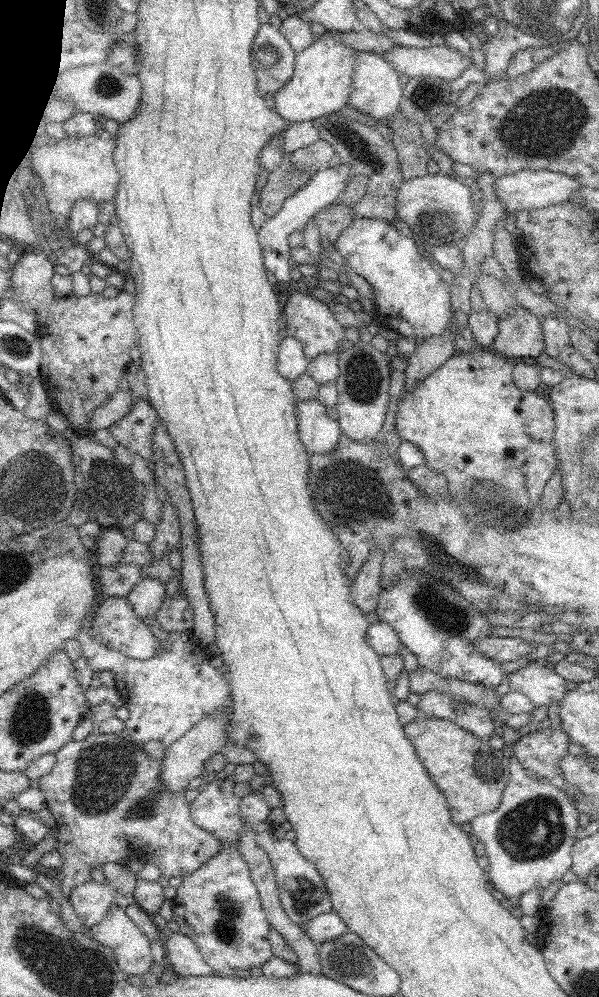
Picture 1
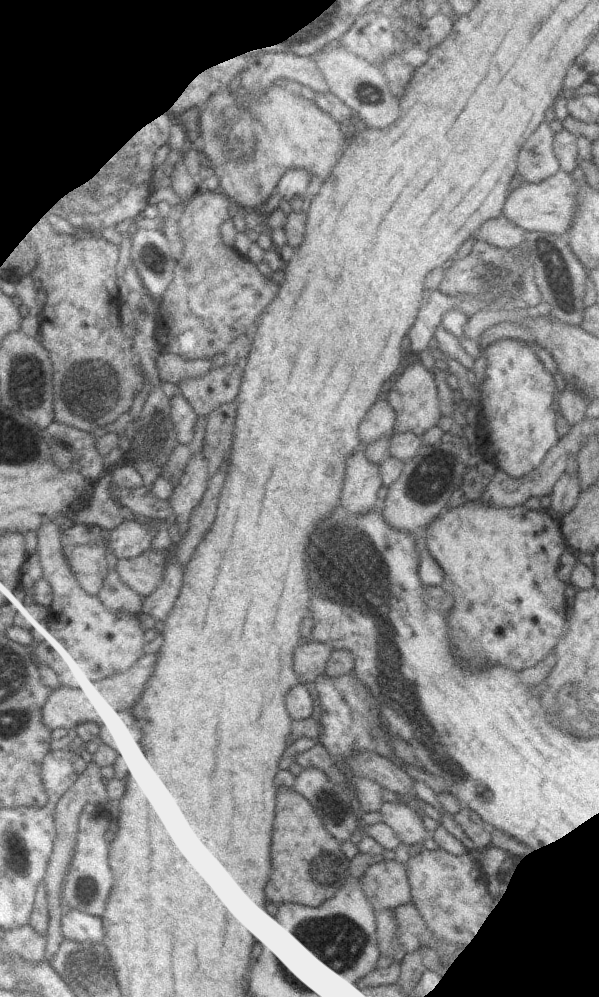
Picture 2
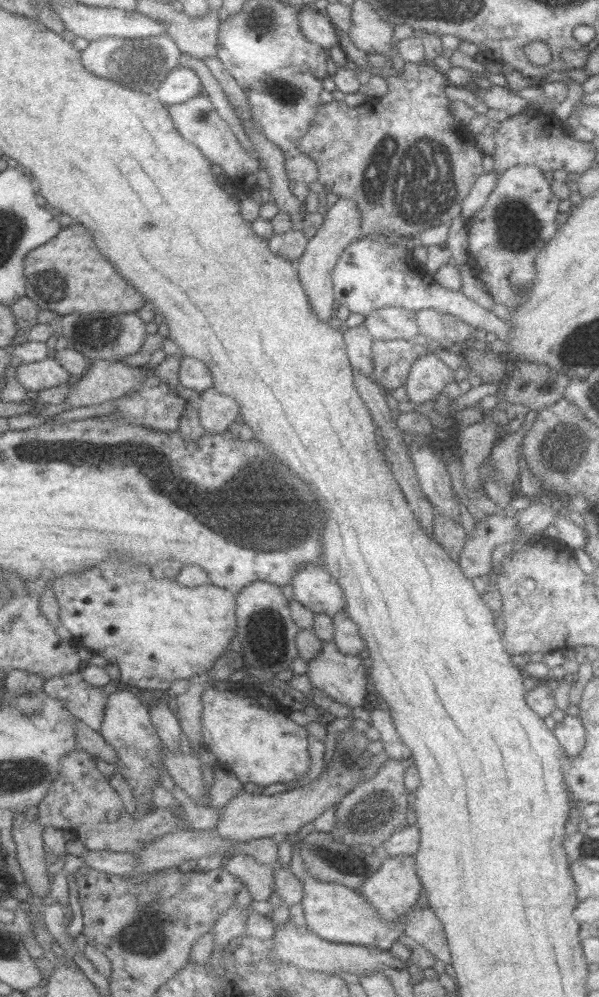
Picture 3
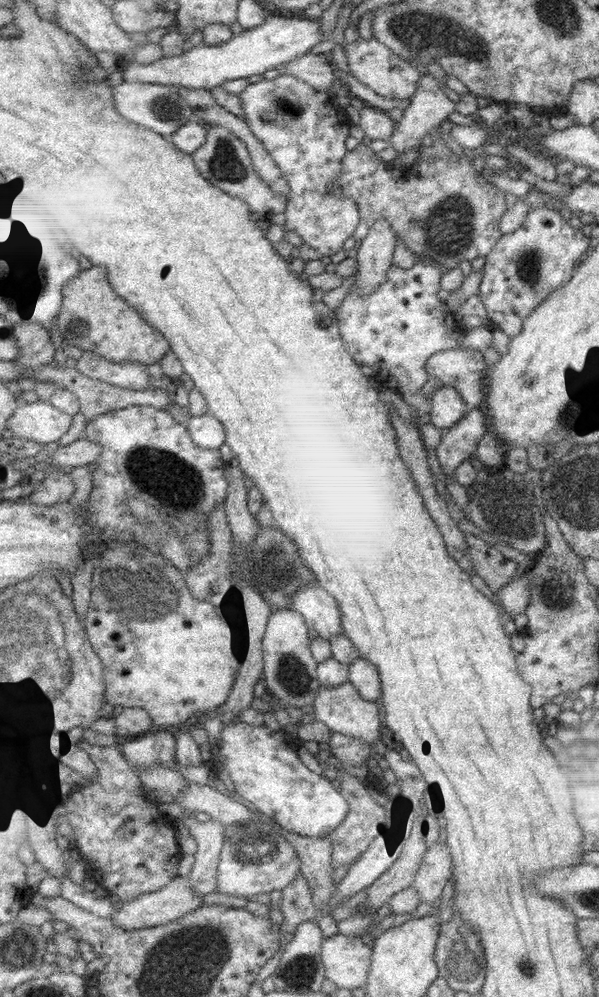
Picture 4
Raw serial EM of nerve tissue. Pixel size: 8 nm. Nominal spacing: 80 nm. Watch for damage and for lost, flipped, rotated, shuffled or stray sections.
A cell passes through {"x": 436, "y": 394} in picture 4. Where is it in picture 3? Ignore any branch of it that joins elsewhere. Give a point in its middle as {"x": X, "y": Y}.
{"x": 428, "y": 375}

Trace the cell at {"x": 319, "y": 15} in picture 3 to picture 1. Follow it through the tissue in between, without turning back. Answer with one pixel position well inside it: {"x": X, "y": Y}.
{"x": 183, "y": 954}

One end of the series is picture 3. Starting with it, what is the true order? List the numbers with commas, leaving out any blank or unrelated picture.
3, 2, 1, 4

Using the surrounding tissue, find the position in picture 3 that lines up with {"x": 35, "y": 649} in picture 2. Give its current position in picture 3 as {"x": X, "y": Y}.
{"x": 411, "y": 236}

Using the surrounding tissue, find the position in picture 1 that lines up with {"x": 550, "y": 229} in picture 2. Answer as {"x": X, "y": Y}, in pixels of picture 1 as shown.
{"x": 325, "y": 109}

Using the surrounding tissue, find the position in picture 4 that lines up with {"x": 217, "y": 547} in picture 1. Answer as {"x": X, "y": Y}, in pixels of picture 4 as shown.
{"x": 392, "y": 479}

